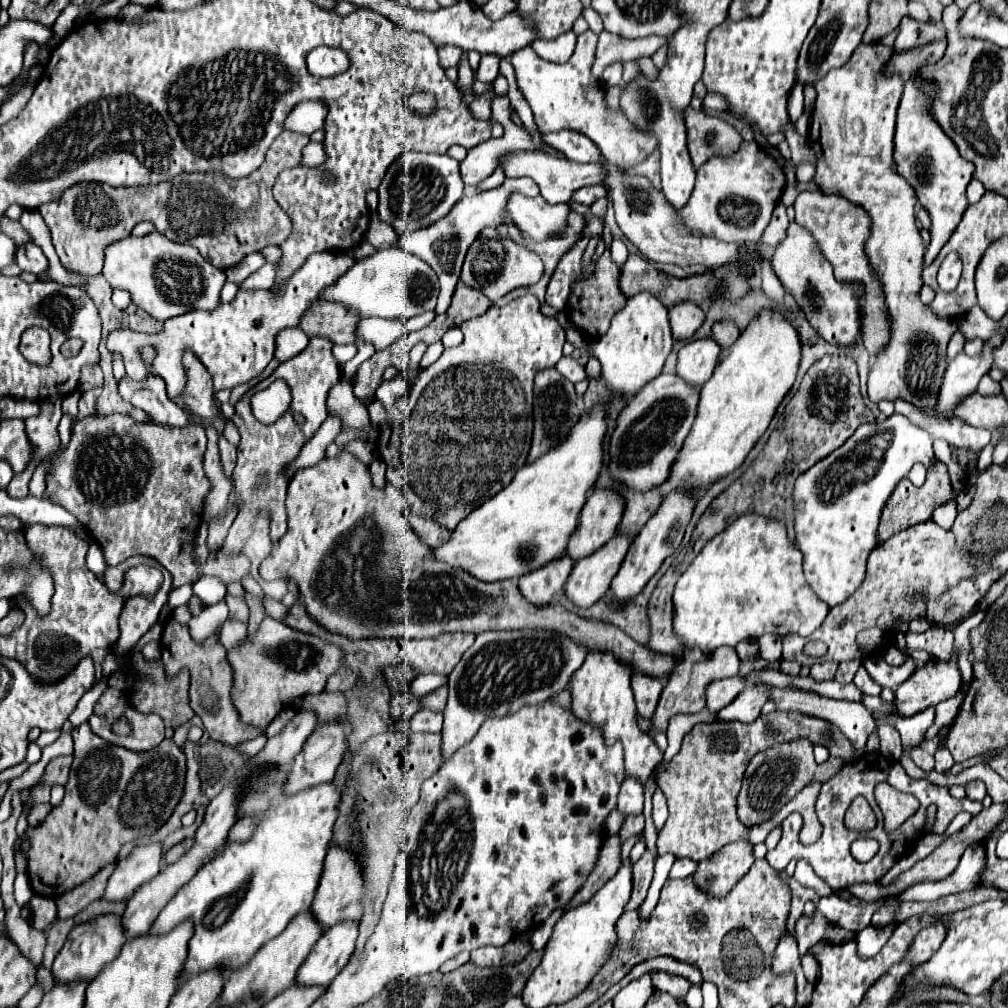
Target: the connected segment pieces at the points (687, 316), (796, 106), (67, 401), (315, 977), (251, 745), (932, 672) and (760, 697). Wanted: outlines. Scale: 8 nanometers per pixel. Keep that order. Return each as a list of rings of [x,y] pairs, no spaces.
[[[681,302],[669,308],[669,322],[675,340],[693,338],[695,330],[703,324],[703,320],[705,320],[703,310],[693,302]]]
[[[799,83],[795,85],[788,99],[788,113],[793,121],[797,121],[804,112],[804,87]]]
[[[75,390],[75,392],[71,392],[71,394],[67,394],[65,398],[63,398],[63,412],[65,414],[71,414],[73,416],[73,420],[77,418],[77,400],[79,400],[79,390]]]
[[[343,920],[327,928],[297,972],[303,986],[329,986],[355,950],[359,920]]]
[[[259,736],[259,738],[253,738],[253,740],[245,740],[245,742],[237,744],[235,750],[237,750],[239,754],[243,754],[243,756],[249,760],[249,758],[253,758],[255,754],[261,752],[261,748],[265,746],[265,740],[267,740],[265,736]]]
[[[955,648],[949,662],[931,660],[919,666],[909,676],[909,680],[905,680],[899,686],[893,704],[897,706],[901,718],[913,716],[929,706],[937,706],[939,702],[959,692],[961,672],[957,666],[957,658],[959,658],[959,650]]]
[[[755,684],[747,688],[747,692],[743,692],[739,700],[735,700],[735,704],[723,708],[723,712],[719,712],[719,720],[753,722],[761,714],[761,708],[767,700],[769,700],[769,686]]]

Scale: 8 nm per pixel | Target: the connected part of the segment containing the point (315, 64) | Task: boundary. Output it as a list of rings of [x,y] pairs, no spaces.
[[[315,48],[307,56],[307,66],[313,76],[335,76],[347,70],[347,54],[339,48]]]

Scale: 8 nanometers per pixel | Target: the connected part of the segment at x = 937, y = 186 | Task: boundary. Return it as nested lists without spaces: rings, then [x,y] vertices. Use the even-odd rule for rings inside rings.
[[[911,78],[905,82],[905,92],[897,112],[895,148],[893,148],[897,174],[911,184],[917,196],[917,204],[925,208],[931,216],[933,228],[931,228],[931,244],[925,250],[925,266],[929,266],[937,258],[939,250],[947,244],[951,232],[955,232],[959,220],[963,218],[963,212],[969,206],[965,188],[975,172],[975,166],[959,154],[949,136],[939,128],[939,124],[935,124],[935,120],[931,120],[929,106],[933,92],[935,84],[931,82],[921,84],[919,78]]]

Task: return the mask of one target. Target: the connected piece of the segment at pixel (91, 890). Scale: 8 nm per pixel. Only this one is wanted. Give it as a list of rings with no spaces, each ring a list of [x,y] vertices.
[[[117,860],[111,862],[109,866],[105,866],[103,870],[99,870],[95,876],[91,876],[87,882],[79,884],[77,888],[65,892],[63,896],[57,898],[57,906],[59,906],[59,920],[71,918],[75,914],[79,914],[83,908],[87,908],[91,902],[99,900],[99,896],[103,896],[105,886],[109,876],[113,874],[117,866]]]

